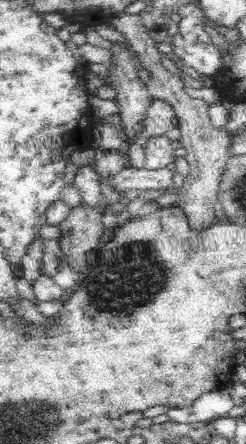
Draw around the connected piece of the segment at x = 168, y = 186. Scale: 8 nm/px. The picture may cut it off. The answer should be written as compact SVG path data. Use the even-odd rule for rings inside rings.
M127 165L122 171L118 171L116 175L110 177L110 182L118 188L119 192L125 193L127 190L137 190L138 193L147 192L154 189L173 190L174 171L168 167L149 170L145 167L142 169L135 169Z

